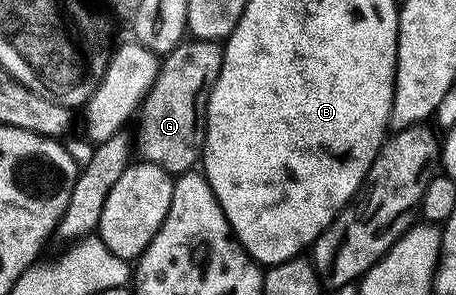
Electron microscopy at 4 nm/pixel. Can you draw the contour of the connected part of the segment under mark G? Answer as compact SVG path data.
M189 38L186 39L184 42L178 44L172 52L168 53L168 55L166 55L164 59L160 61L159 67L157 69L157 77L155 78L155 82L151 86L151 90L149 91L149 93L145 95L145 99L142 100L139 109L139 121L141 120L141 125L139 125L137 128L137 140L135 136L135 152L136 155L137 152L139 155L141 155L138 157L140 157L140 159L144 161L144 163L159 166L163 169L163 171L170 174L180 174L196 169L198 167L199 161L202 159L205 150L205 109L209 107L209 95L211 94L211 90L215 86L215 82L219 78L222 51L222 45L218 43L218 41Z

